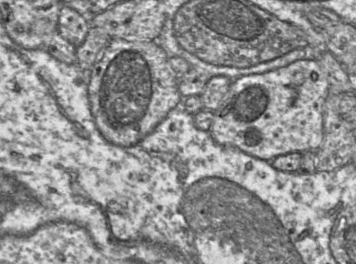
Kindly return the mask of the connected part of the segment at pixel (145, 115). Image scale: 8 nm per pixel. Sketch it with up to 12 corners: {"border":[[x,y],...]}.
{"border":[[111,38],[89,71],[98,130],[138,144],[183,102],[158,41]]}

